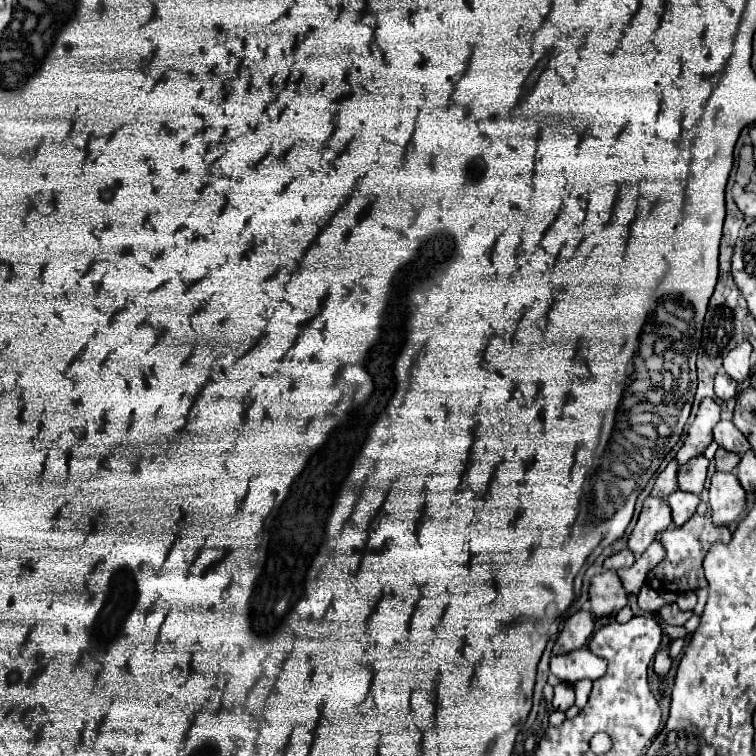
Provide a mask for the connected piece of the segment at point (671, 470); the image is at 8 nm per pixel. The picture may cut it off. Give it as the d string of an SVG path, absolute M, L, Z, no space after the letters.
M670 460L668 466L658 474L654 490L652 490L652 496L656 496L656 498L668 498L672 492L676 492L678 490L676 472L678 472L678 462Z

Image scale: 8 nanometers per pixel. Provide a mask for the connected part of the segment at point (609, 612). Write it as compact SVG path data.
M606 570L592 578L590 600L594 616L614 616L626 606L628 592L624 590L620 576L614 570Z

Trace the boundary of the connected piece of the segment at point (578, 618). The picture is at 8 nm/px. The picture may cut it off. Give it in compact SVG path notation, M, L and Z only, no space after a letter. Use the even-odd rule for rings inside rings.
M580 610L572 614L558 634L558 640L554 644L554 654L560 654L558 650L572 652L586 646L588 638L592 636L592 630L594 630L594 616L590 612Z

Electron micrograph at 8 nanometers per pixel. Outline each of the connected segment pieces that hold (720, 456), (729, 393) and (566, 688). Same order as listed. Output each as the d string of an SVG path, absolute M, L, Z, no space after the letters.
M718 448L716 450L716 456L714 456L714 462L716 462L716 468L718 470L734 470L740 462L740 456L738 454L732 454L728 450L722 450Z
M716 374L714 378L714 392L720 400L730 400L738 392L738 382L732 380L728 374Z
M558 684L554 688L554 700L552 700L554 710L566 712L572 704L574 704L574 688L570 684Z

